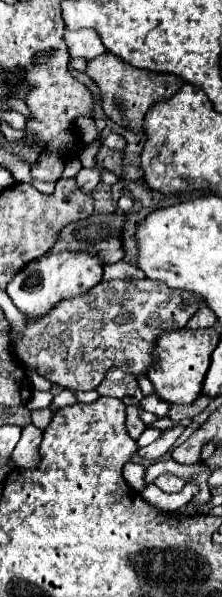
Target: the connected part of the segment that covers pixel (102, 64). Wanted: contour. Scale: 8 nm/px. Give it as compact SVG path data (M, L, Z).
M104 52L98 58L92 58L88 62L86 74L100 86L102 90L102 108L104 112L120 126L128 126L134 132L142 132L142 118L146 110L158 102L160 98L170 98L180 86L180 78L174 74L160 74L160 72L150 72L142 68L134 68L116 54Z

